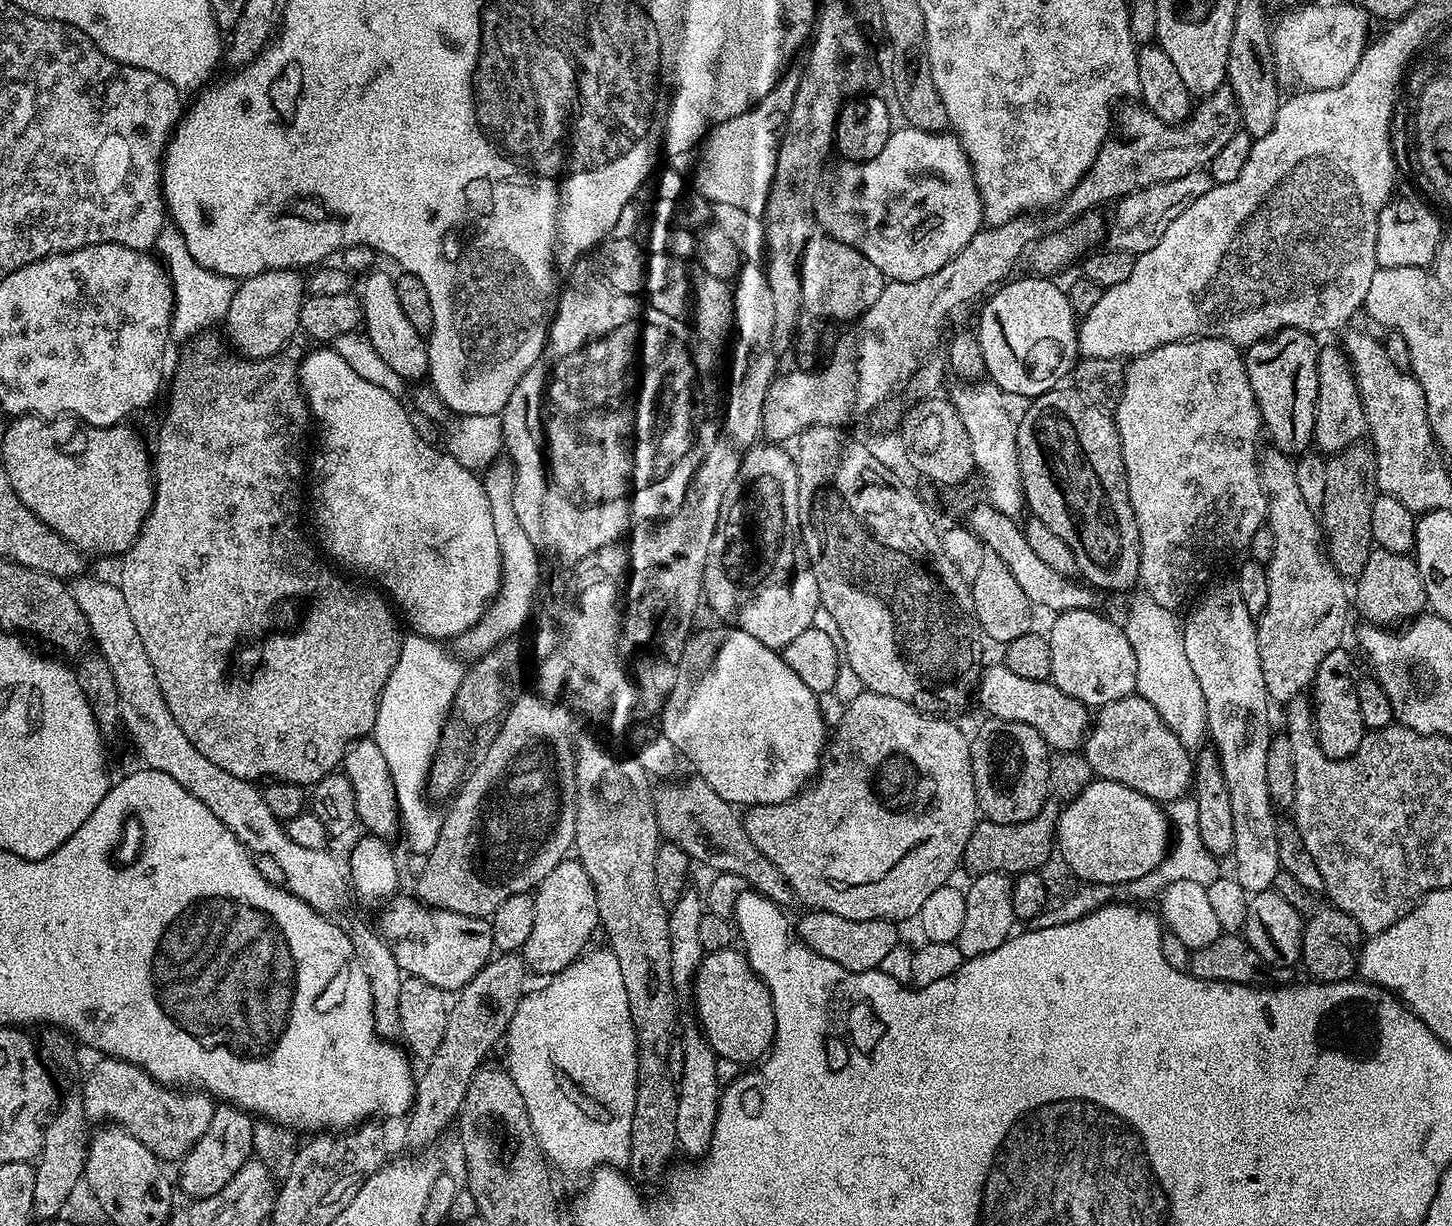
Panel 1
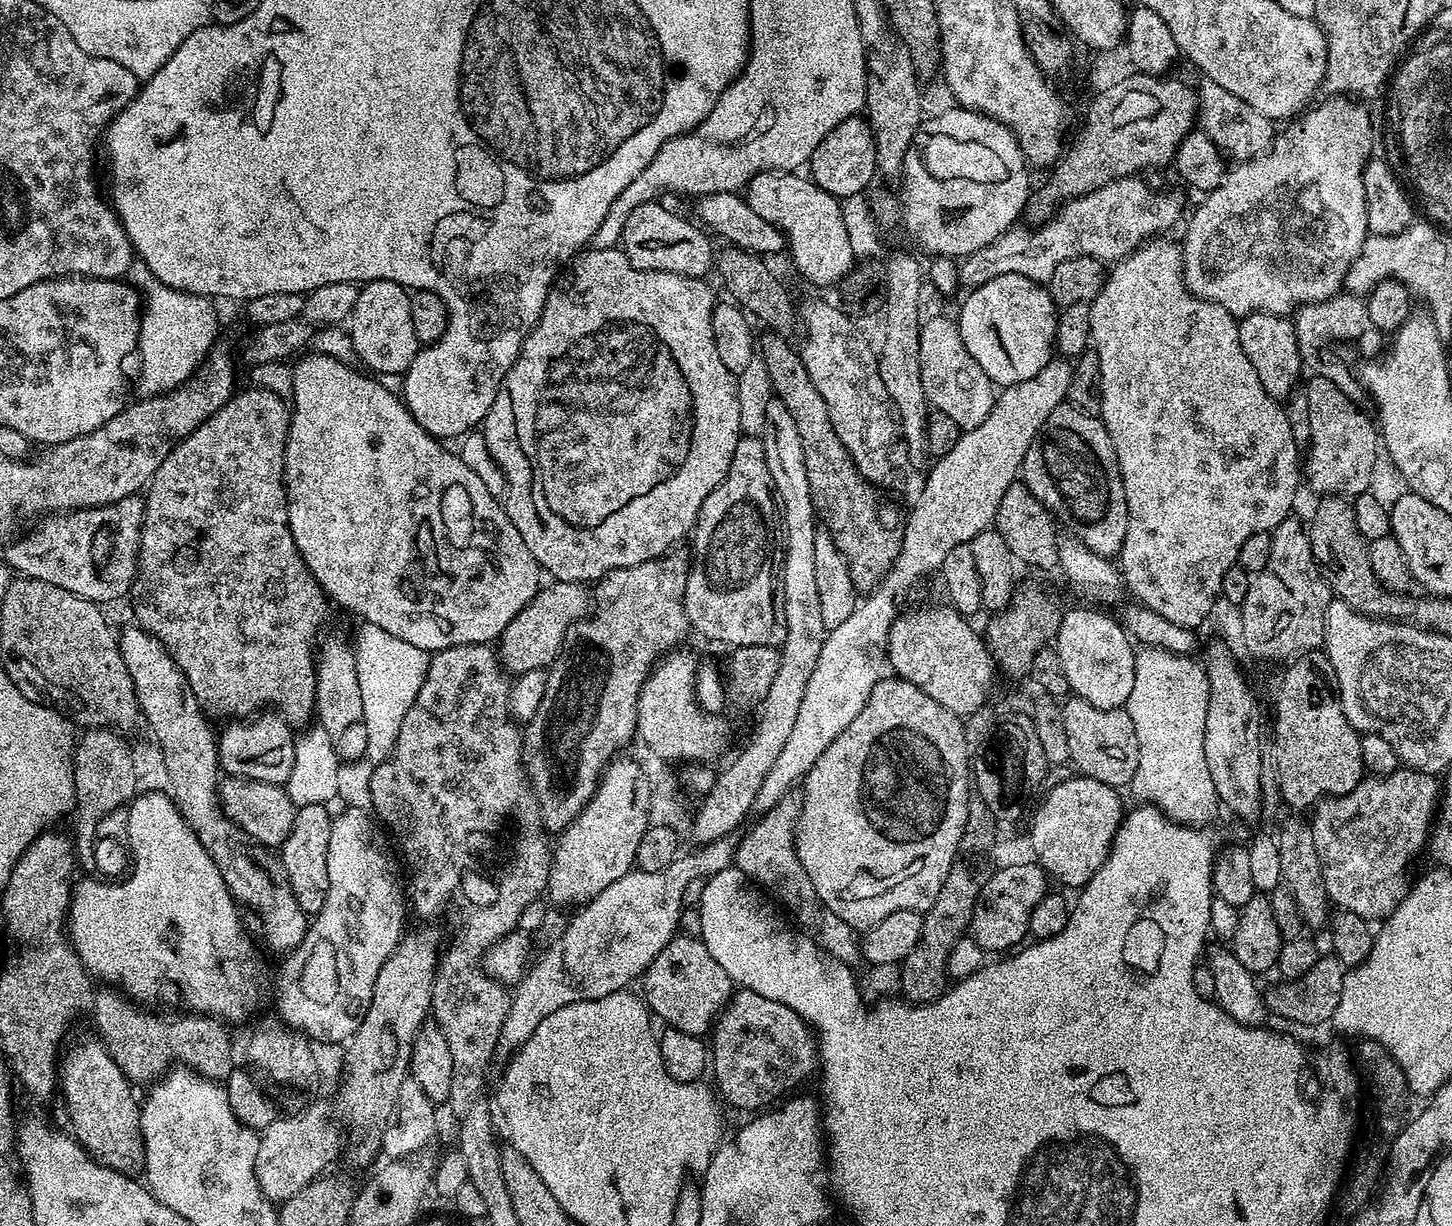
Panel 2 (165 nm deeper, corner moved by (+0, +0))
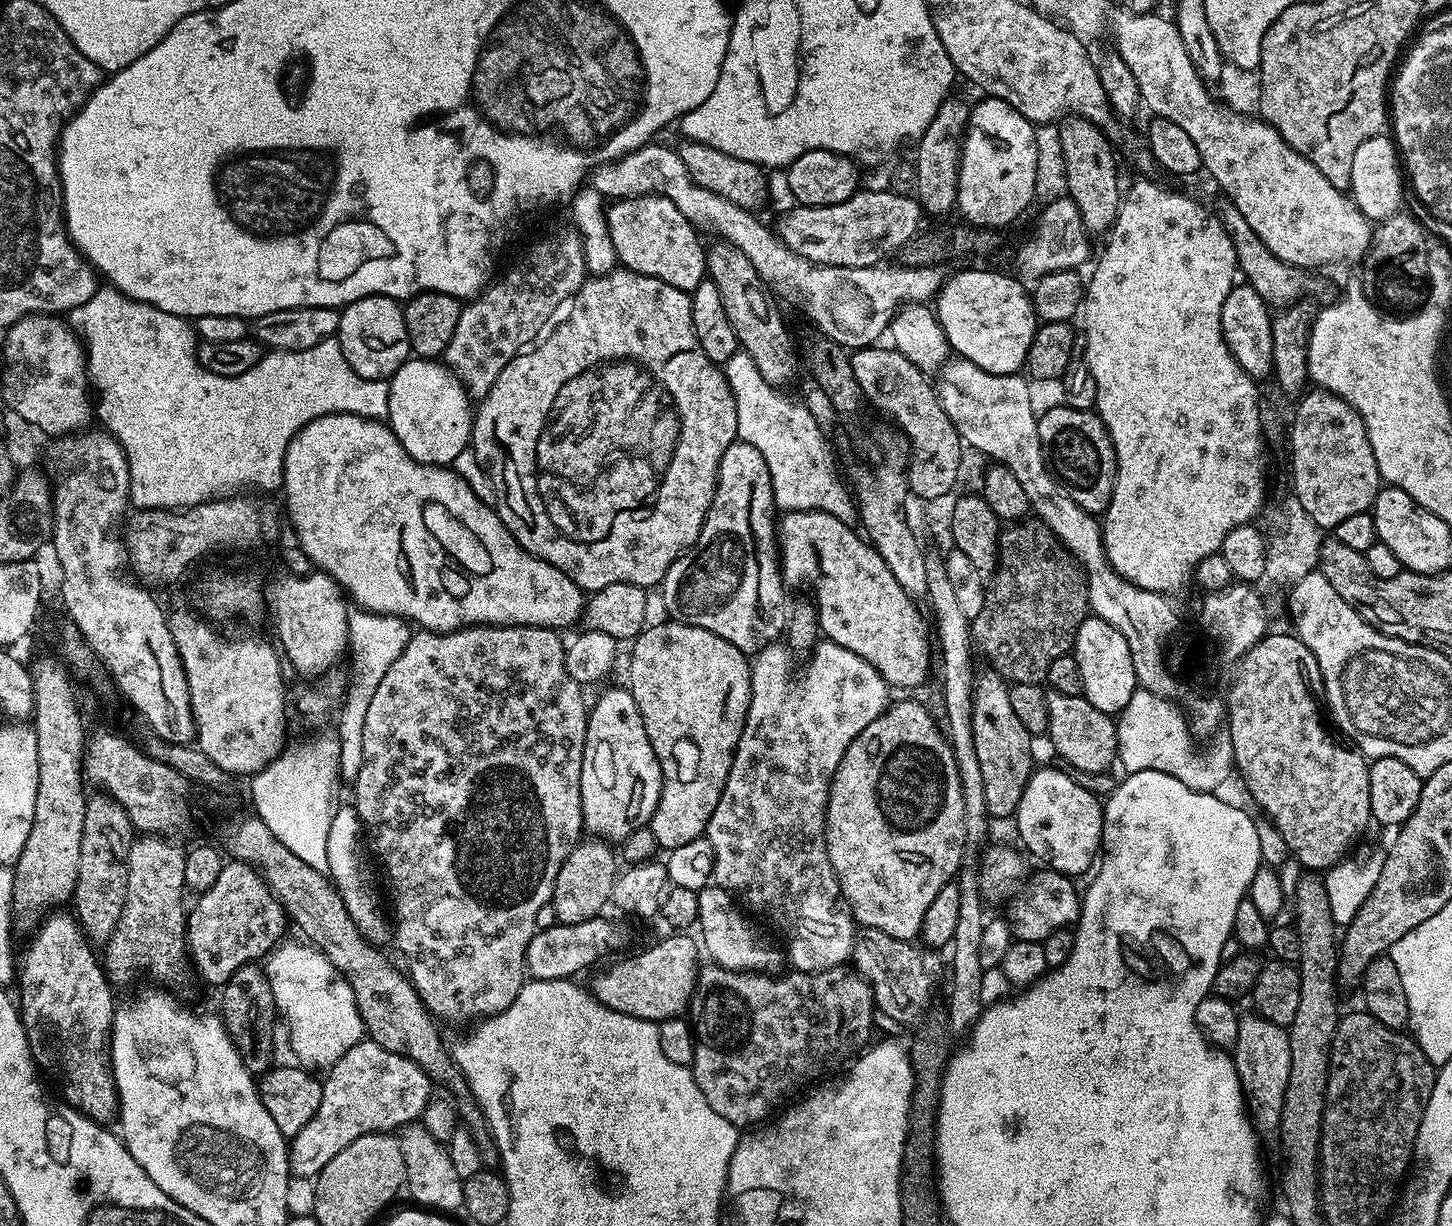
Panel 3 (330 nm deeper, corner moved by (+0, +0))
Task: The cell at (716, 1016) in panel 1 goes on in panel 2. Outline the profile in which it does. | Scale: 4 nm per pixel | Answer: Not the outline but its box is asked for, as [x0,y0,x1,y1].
[642,934,734,1038]

